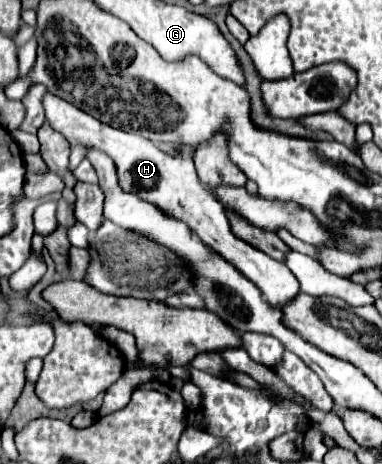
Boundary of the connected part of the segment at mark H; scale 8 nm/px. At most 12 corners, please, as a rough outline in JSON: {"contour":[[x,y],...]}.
{"contour":[[44,95],[69,169],[108,153],[124,191],[176,217],[270,305],[296,297],[284,263],[232,233],[192,157],[166,155]]}

